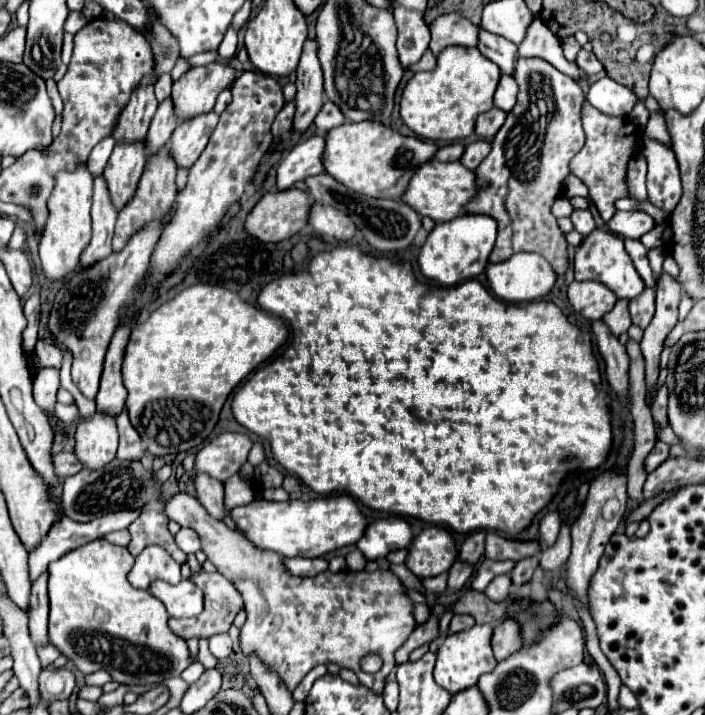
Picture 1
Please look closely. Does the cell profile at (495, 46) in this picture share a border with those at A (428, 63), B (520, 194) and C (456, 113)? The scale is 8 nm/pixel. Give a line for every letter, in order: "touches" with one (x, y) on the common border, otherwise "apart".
A: apart
B: touches (515, 65)
C: touches (489, 59)

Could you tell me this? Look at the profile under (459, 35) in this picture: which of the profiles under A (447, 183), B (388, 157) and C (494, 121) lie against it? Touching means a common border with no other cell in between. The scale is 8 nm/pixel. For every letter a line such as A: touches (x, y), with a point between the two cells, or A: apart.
A: apart
B: apart
C: apart

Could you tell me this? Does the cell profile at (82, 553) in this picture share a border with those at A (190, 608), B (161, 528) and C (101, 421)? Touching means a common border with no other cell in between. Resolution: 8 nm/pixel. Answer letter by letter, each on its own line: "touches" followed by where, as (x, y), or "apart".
A: touches (160, 601)
B: touches (130, 552)
C: apart

